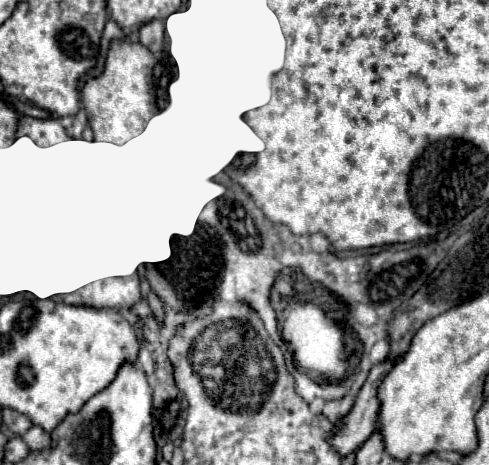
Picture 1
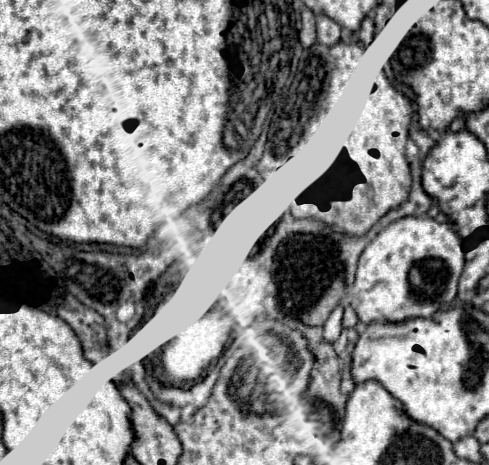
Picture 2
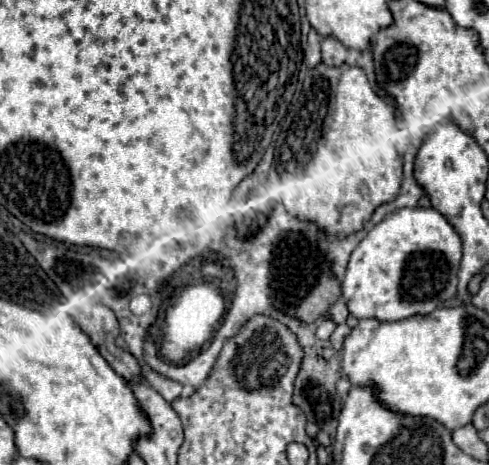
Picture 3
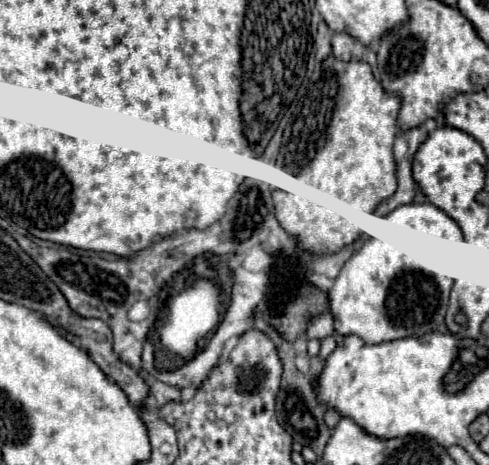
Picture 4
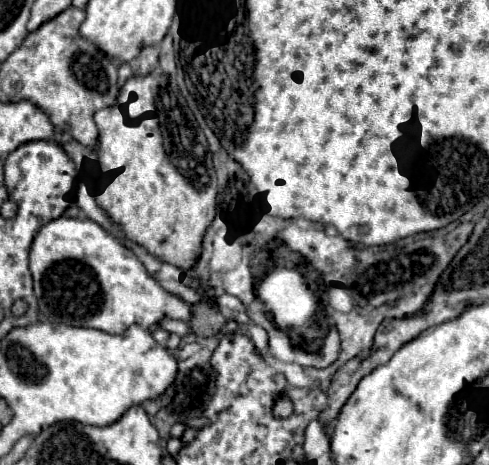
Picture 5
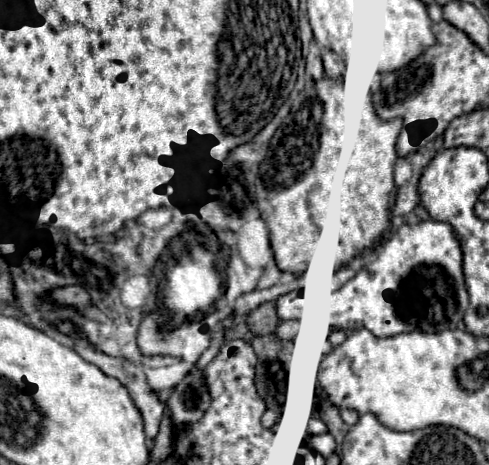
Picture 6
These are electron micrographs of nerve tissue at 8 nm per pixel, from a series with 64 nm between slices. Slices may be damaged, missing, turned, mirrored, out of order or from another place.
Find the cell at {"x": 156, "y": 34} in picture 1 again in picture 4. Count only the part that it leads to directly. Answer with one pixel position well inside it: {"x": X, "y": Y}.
{"x": 343, "y": 45}

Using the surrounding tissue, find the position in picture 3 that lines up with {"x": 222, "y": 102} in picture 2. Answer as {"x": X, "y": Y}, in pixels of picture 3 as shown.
{"x": 230, "y": 121}

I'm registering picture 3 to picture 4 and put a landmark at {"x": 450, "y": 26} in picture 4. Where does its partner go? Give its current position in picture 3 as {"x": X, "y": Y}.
{"x": 441, "y": 40}

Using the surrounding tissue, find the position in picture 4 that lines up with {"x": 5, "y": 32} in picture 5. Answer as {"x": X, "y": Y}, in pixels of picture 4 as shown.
{"x": 486, "y": 22}

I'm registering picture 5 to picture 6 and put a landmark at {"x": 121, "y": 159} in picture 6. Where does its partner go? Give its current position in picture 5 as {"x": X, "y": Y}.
{"x": 344, "y": 164}

